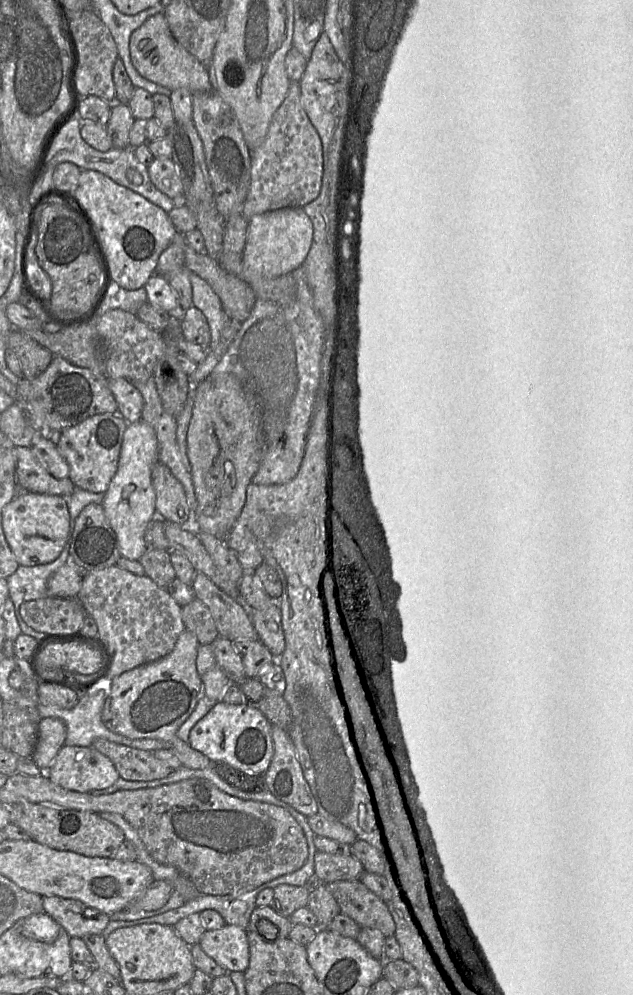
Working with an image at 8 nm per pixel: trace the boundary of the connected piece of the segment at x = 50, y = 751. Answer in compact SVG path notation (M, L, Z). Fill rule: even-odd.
M41 718L38 725L38 739L31 758L42 771L49 769L65 739L66 726L61 719Z

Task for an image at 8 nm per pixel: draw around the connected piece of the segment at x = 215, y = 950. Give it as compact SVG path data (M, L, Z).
M226 924L220 929L206 930L200 938L201 949L227 972L245 972L250 953L247 930Z

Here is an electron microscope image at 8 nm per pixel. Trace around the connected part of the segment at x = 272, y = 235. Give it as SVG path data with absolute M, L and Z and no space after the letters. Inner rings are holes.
M284 207L251 217L242 255L242 269L271 278L300 267L310 249L313 226L303 207Z

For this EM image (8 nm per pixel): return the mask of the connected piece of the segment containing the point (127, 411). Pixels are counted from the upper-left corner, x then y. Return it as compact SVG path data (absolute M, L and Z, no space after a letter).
M109 378L108 386L118 404L118 412L127 423L142 419L144 400L139 390L124 378Z

